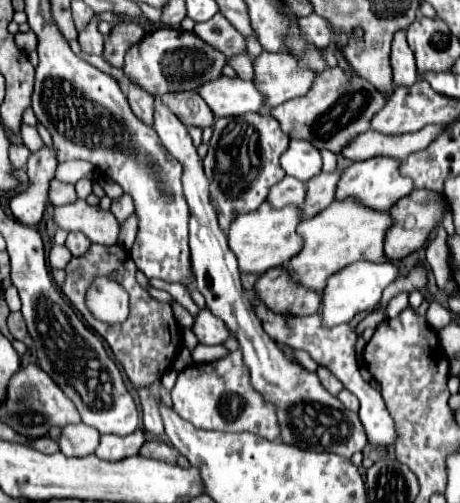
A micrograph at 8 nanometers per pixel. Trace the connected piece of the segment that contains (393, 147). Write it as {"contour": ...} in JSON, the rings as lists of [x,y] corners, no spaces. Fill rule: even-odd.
{"contour":[[[438,126],[422,128],[418,132],[412,132],[410,136],[378,136],[378,132],[364,132],[358,136],[358,140],[350,142],[350,148],[346,148],[344,158],[356,162],[356,160],[368,160],[374,156],[394,156],[398,160],[404,160],[406,156],[424,150],[436,136]]]}

